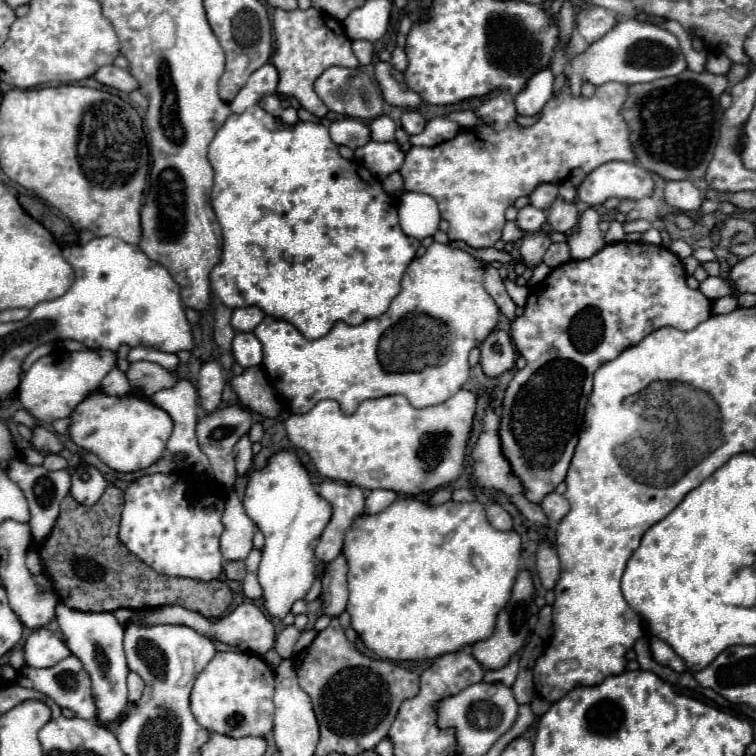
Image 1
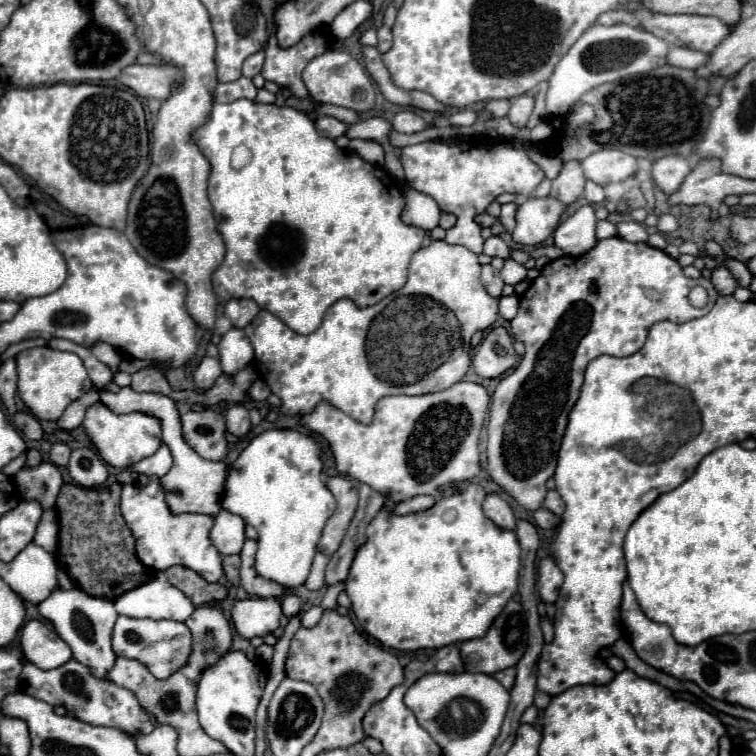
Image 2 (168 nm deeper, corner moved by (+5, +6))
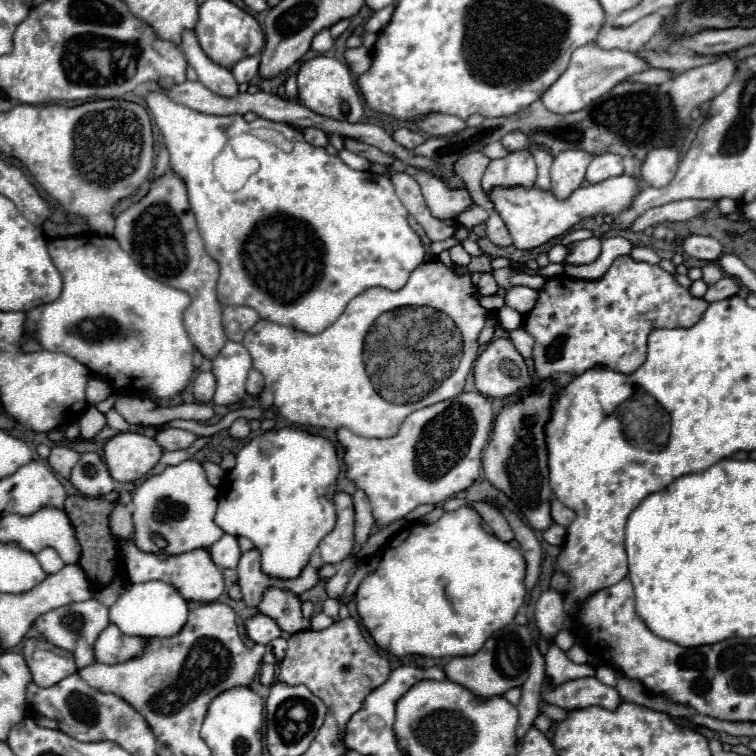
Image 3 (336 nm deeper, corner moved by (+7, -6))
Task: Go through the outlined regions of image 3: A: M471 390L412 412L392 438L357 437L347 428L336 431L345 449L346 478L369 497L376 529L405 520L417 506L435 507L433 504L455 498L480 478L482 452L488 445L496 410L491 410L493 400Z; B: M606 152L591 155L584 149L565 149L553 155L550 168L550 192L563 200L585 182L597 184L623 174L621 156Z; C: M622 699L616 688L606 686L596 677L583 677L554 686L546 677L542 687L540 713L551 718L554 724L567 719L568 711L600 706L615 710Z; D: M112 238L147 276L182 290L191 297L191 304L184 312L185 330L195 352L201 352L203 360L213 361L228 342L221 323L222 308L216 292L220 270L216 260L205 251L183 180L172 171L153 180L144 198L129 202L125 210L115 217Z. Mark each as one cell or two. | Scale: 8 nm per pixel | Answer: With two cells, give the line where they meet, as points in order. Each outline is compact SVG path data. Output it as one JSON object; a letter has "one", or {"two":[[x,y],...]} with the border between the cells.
{"A":"one","B":{"two":[[592,155],[585,171],[586,181]]},"C":{"two":[[542,703],[552,703],[567,711]]},"D":"one"}

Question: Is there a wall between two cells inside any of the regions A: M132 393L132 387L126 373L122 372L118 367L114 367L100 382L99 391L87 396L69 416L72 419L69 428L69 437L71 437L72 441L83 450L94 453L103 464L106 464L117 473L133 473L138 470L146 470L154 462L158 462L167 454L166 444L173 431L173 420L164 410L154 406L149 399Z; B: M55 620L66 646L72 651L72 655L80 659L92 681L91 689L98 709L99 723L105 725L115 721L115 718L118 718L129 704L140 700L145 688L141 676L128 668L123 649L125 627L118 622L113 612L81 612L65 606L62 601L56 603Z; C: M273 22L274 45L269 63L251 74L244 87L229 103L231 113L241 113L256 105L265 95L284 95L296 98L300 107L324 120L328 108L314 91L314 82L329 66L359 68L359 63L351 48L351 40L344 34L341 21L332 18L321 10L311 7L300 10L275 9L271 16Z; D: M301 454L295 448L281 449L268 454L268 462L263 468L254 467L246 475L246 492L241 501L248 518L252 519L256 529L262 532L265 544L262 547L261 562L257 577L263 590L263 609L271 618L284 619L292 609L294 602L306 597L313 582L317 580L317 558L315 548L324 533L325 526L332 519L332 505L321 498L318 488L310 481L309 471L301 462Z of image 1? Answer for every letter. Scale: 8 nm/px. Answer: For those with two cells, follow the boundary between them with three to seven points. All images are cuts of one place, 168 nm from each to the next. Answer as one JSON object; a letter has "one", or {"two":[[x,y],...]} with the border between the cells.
{"A":{"two":[[99,391],[114,396],[131,394]]},"B":{"two":[[130,671],[126,676],[126,697],[130,703]]},"C":{"two":[[269,62],[274,66],[278,75],[275,88],[277,93]]},"D":"one"}

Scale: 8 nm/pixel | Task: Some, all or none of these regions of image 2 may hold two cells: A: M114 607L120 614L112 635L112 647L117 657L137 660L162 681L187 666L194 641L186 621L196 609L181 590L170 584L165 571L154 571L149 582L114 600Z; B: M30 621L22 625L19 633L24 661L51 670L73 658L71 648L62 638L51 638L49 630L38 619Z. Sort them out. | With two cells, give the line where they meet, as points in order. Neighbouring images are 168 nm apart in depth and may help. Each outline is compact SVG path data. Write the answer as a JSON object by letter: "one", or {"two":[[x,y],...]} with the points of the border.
{"A":{"two":[[120,615],[151,617],[153,619],[175,619],[185,623]]},"B":"one"}

